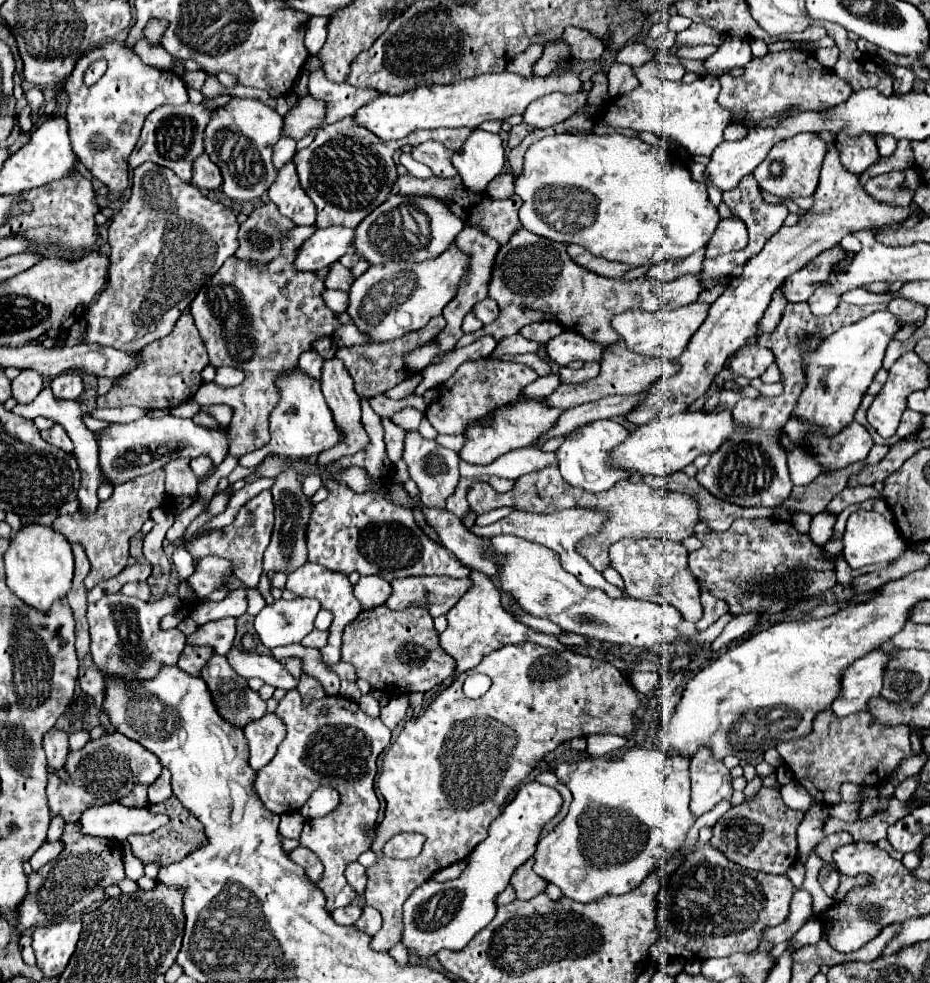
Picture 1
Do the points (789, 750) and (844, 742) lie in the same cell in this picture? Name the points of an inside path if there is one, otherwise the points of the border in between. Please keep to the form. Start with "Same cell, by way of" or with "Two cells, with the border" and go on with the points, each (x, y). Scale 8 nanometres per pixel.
Same cell, by way of (815, 757)

